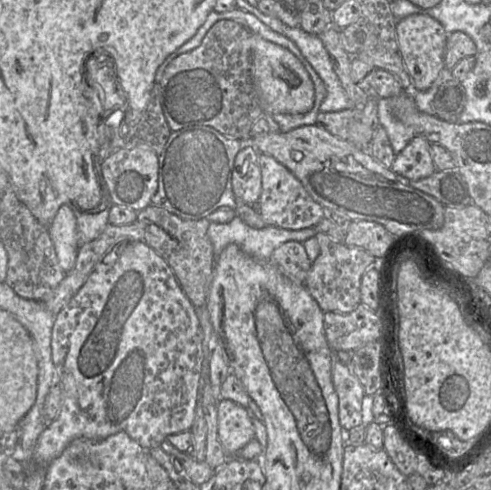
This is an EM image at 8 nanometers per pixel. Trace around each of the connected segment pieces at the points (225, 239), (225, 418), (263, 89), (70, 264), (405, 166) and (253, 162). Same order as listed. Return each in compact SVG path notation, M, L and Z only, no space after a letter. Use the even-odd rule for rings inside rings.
M235 217L228 223L211 223L208 237L218 256L229 244L237 245L246 254L262 261L269 261L273 251L288 241L304 242L319 233L315 227L288 230L267 226L253 228Z
M221 399L218 404L218 438L227 457L235 457L254 437L255 428L247 410L231 400Z
M252 34L253 84L265 115L304 114L315 104L314 82L300 58L257 34Z
M63 205L47 227L59 264L66 272L73 269L78 253L75 213L72 207Z
M415 136L408 145L396 155L391 169L403 179L420 180L431 176L436 170L430 142L424 137Z
M253 147L241 149L235 157L232 170L232 189L236 199L256 205L262 192L260 154Z

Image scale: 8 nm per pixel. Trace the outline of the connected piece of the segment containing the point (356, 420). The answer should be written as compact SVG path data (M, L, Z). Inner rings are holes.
M332 351L332 382L339 398L339 422L349 430L362 424L362 400L365 391L347 366L351 352Z

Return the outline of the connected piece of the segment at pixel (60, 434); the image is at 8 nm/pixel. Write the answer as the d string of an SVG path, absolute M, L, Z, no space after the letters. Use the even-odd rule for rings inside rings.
M140 240L122 242L116 245L92 270L87 280L72 299L55 315L51 336L51 356L63 390L63 400L59 415L49 422L33 450L35 468L47 467L57 458L66 446L76 438L104 439L118 432L125 432L143 448L158 448L169 435L189 431L196 418L196 407L203 361L203 329L197 310L181 288L168 263L151 247Z

